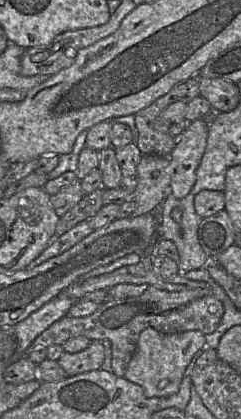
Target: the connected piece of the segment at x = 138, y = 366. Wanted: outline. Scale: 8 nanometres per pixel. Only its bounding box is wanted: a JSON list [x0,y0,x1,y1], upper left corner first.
[123,327,206,398]

